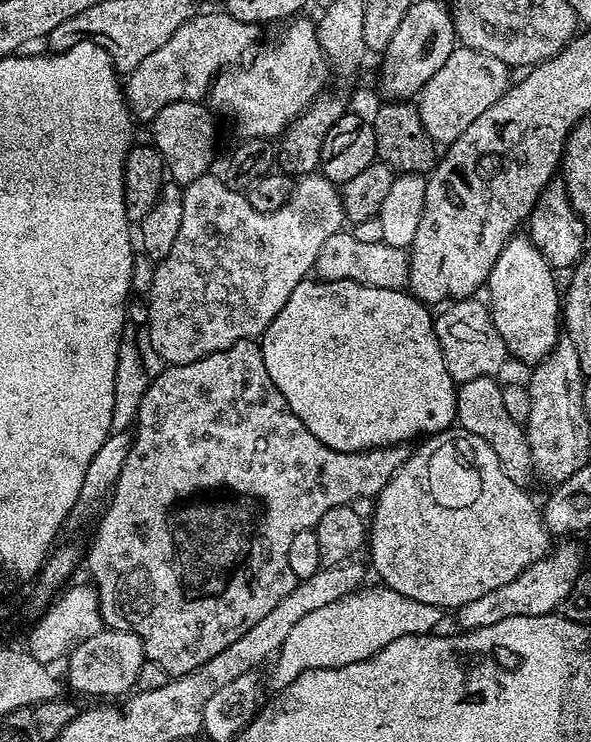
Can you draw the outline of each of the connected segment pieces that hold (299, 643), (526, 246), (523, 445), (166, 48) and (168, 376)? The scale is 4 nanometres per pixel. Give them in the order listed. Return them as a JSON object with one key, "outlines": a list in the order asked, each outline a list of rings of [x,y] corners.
{"outlines":[[[[375,587],[352,592],[299,619],[275,657],[276,669],[268,676],[273,693],[290,686],[290,682],[306,670],[350,666],[350,662],[362,662],[378,654],[378,650],[382,650],[382,646],[390,646],[394,638],[402,638],[406,634],[429,634],[439,629],[436,627],[440,624],[442,610],[438,606],[406,598],[392,588]]],[[[517,234],[498,254],[486,285],[486,303],[502,342],[513,357],[535,366],[562,335],[562,292],[556,289],[554,270],[532,245],[527,234]]],[[[490,376],[470,378],[470,382],[459,385],[456,390],[456,424],[470,434],[478,434],[494,454],[498,454],[498,462],[502,462],[502,470],[506,470],[506,478],[515,484],[531,485],[534,480],[532,459],[528,436],[524,426],[514,422],[502,402],[502,387]]],[[[226,10],[219,11],[204,12],[201,16],[200,13],[193,14],[189,20],[182,22],[182,26],[178,26],[178,30],[174,30],[174,34],[170,34],[170,39],[163,46],[158,46],[154,54],[142,58],[140,65],[127,73],[126,83],[123,85],[124,99],[128,101],[128,108],[137,121],[153,121],[158,112],[170,103],[178,103],[180,100],[203,101],[209,95],[213,79],[221,72],[239,65],[245,59],[244,52],[251,53],[257,47],[256,39],[261,32],[257,25],[243,24]]],[[[240,340],[234,346],[218,350],[201,360],[165,367],[162,374],[149,379],[146,394],[142,394],[142,406],[138,406],[130,454],[126,454],[126,462],[118,474],[116,487],[111,490],[107,501],[108,509],[88,548],[88,572],[92,575],[90,580],[100,599],[101,618],[109,629],[138,634],[145,657],[158,662],[158,666],[162,666],[169,677],[190,674],[210,662],[214,654],[222,654],[230,642],[238,642],[238,638],[242,638],[250,626],[266,617],[274,606],[278,606],[296,588],[298,581],[294,570],[290,570],[290,542],[294,542],[296,535],[302,534],[302,530],[307,528],[315,529],[326,510],[349,505],[352,500],[362,496],[376,497],[386,482],[390,482],[390,478],[394,478],[398,469],[407,462],[408,454],[409,449],[404,444],[391,444],[389,448],[367,448],[364,452],[339,452],[318,442],[318,438],[306,430],[298,414],[290,410],[286,398],[282,398],[270,374],[266,374],[266,362],[256,340]]]]}

